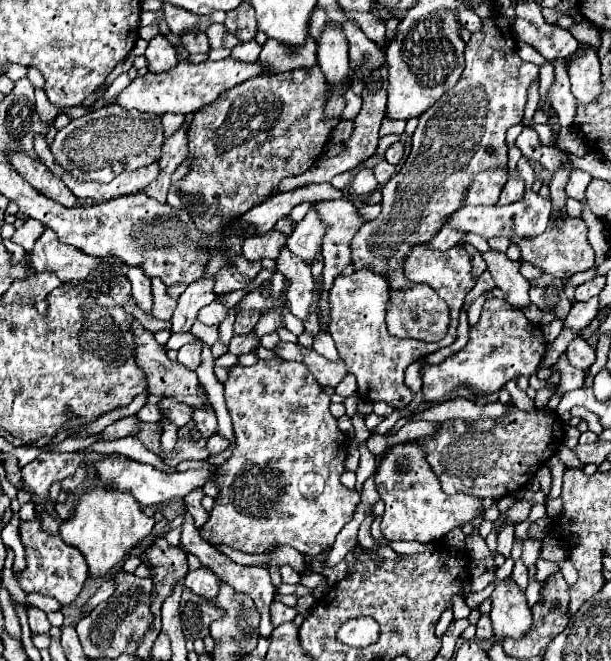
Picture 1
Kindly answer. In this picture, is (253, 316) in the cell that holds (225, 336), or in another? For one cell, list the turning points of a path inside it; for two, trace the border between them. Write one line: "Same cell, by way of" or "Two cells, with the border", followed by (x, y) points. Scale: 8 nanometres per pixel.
Two cells, with the border (234, 335), (236, 318), (240, 312)

